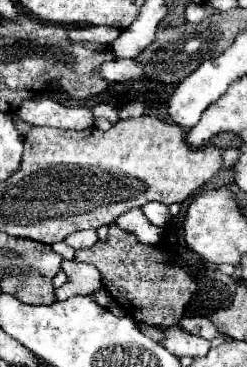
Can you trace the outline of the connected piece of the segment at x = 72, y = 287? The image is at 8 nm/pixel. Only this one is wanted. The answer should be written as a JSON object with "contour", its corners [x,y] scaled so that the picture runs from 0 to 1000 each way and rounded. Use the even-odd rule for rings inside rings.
{"contour":[[[255,708],[247,730],[271,747],[271,768],[223,790],[231,817],[271,817],[312,801],[368,801],[417,779],[401,736],[352,714]]]}

